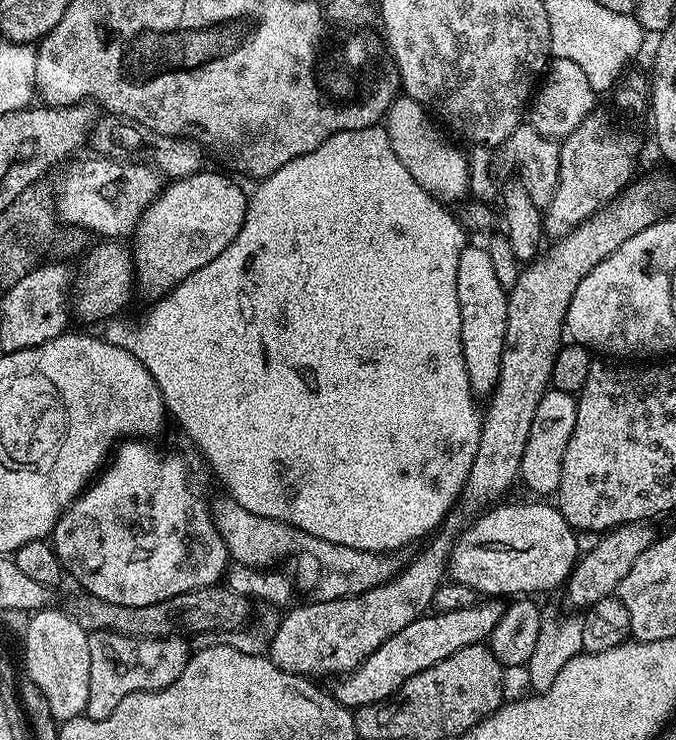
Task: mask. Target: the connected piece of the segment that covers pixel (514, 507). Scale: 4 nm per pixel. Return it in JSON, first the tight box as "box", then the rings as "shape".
{"box":[448,502,582,598],"shape":[[[536,502],[540,504],[504,504],[501,508],[496,508],[493,512],[479,515],[463,532],[460,533],[452,549],[452,558],[448,561],[448,571],[451,579],[458,584],[465,584],[475,589],[478,594],[483,594],[488,598],[520,598],[525,594],[536,594],[532,592],[548,592],[551,588],[556,588],[565,583],[571,576],[573,569],[577,565],[578,557],[581,555],[582,547],[576,541],[578,537],[577,529],[571,528],[566,522],[566,518],[552,502]]]}

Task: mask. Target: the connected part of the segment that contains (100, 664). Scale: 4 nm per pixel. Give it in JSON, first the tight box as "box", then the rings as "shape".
{"box":[87,632,190,720],"shape":[[[93,632],[90,642],[90,698],[87,717],[101,720],[114,710],[122,698],[131,692],[156,692],[170,686],[188,665],[190,647],[183,635],[165,636],[163,640],[141,640],[135,636],[123,636],[117,632]]]}

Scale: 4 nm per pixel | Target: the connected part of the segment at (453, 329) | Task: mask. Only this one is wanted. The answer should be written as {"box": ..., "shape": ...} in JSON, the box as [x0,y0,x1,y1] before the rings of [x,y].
{"box":[103,126,482,554],"shape":[[[371,126],[359,128],[349,132],[339,132],[334,134],[326,142],[322,142],[314,150],[286,162],[274,174],[263,177],[259,181],[256,193],[251,193],[246,210],[246,218],[242,222],[242,230],[238,232],[238,238],[214,258],[214,262],[206,262],[202,270],[194,270],[180,284],[175,284],[171,292],[159,297],[156,304],[148,313],[144,320],[137,324],[123,324],[123,319],[112,318],[103,325],[103,339],[108,340],[118,348],[124,348],[130,354],[142,362],[158,382],[160,393],[164,395],[164,402],[169,413],[176,415],[177,420],[186,424],[187,430],[196,438],[196,444],[208,455],[208,460],[213,468],[220,474],[221,480],[228,487],[227,495],[235,500],[246,510],[250,510],[259,516],[271,516],[273,518],[286,518],[287,523],[293,529],[299,530],[305,537],[317,536],[320,540],[325,540],[338,546],[350,546],[354,550],[363,552],[382,552],[385,554],[395,553],[395,548],[404,548],[407,544],[412,544],[415,540],[423,541],[429,534],[435,533],[443,525],[447,515],[452,511],[454,505],[459,501],[460,491],[464,489],[464,483],[468,480],[470,466],[474,466],[474,458],[478,454],[478,442],[480,441],[480,425],[482,423],[481,409],[476,409],[473,384],[468,377],[467,360],[464,357],[464,346],[462,344],[462,314],[460,313],[460,303],[458,302],[458,280],[460,279],[460,255],[466,246],[466,229],[459,219],[456,220],[443,208],[436,196],[426,191],[411,177],[410,171],[402,166],[394,150],[391,149],[390,138],[383,127]]]}

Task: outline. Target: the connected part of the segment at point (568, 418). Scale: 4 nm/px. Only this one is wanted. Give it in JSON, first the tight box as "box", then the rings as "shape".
{"box":[519,388,576,497],"shape":[[[552,388],[544,393],[538,402],[538,410],[534,410],[534,422],[530,422],[530,438],[526,438],[526,450],[522,454],[522,466],[519,479],[528,486],[532,492],[537,492],[537,497],[551,497],[558,490],[562,482],[562,458],[566,458],[566,446],[570,446],[570,434],[574,434],[576,421],[576,396],[570,392],[563,392]]]}

